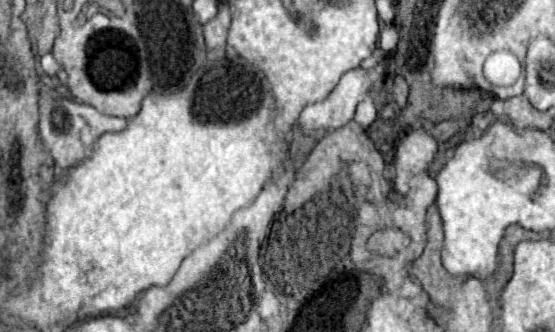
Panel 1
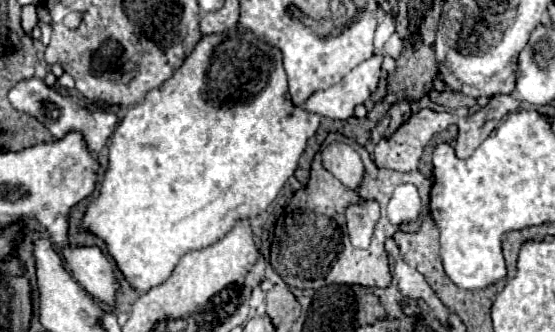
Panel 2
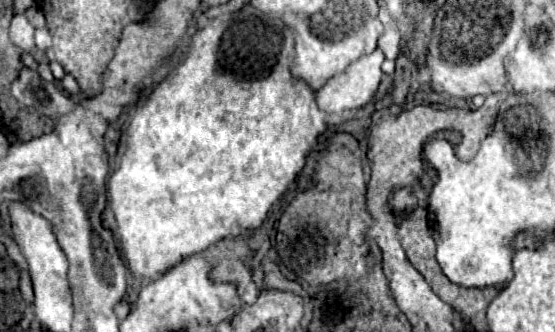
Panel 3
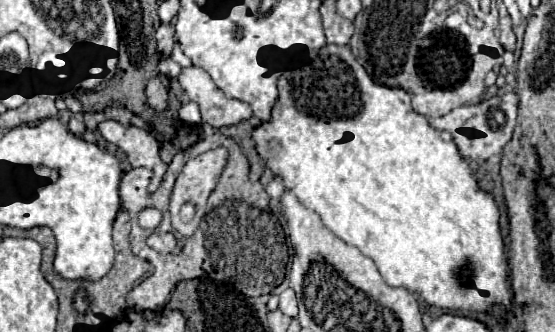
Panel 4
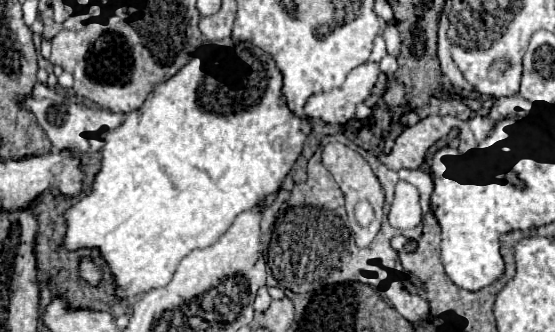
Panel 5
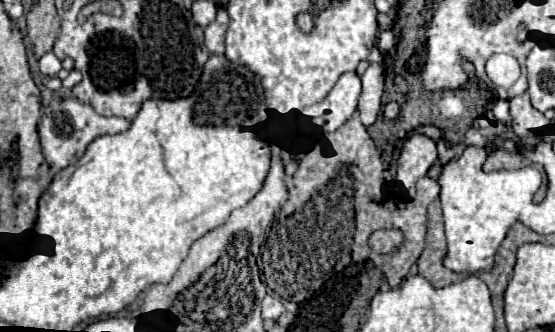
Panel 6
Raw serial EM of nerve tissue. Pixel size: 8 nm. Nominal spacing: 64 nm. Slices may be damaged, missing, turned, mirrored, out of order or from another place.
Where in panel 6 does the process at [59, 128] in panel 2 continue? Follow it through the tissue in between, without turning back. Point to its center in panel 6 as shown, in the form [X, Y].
[65, 135]

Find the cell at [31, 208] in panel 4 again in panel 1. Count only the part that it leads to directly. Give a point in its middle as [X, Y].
[477, 209]

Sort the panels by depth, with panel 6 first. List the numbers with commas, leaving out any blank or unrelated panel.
6, 1, 4, 5, 2, 3

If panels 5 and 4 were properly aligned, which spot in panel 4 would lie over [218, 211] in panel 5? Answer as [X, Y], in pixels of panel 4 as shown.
[336, 211]

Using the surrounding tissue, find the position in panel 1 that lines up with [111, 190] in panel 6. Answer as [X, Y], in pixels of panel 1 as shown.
[111, 190]

